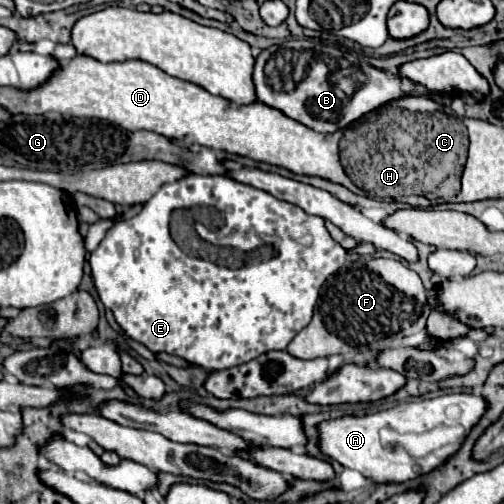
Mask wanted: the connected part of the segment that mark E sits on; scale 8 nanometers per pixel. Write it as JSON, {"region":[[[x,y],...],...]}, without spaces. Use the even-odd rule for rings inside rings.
{"region":[[[193,175],[193,177],[181,179],[181,181],[175,181],[175,183],[169,183],[169,185],[161,185],[157,189],[157,193],[143,205],[143,209],[131,221],[123,221],[123,223],[113,225],[107,231],[107,235],[103,237],[103,241],[99,243],[99,247],[91,253],[89,265],[91,265],[91,275],[93,275],[93,281],[95,281],[99,299],[103,301],[103,305],[107,309],[113,311],[115,321],[119,323],[119,327],[123,329],[123,333],[129,339],[145,345],[153,353],[177,355],[177,357],[181,357],[189,363],[205,367],[207,371],[217,371],[217,369],[229,369],[229,367],[235,367],[235,365],[243,365],[243,363],[247,363],[247,361],[251,361],[251,359],[255,359],[255,357],[259,357],[261,353],[267,353],[267,351],[287,349],[289,341],[303,327],[307,327],[307,323],[311,321],[313,309],[315,309],[317,299],[319,299],[321,285],[327,281],[329,275],[333,275],[335,271],[339,271],[339,267],[343,267],[345,257],[347,257],[347,251],[329,235],[329,231],[323,225],[323,219],[307,215],[301,207],[295,207],[293,203],[275,199],[267,191],[255,189],[251,185],[245,185],[245,183],[237,183],[230,177]],[[177,217],[183,217],[185,223],[193,223],[193,229],[191,229],[193,245],[191,247],[189,245],[183,247],[171,237],[171,231],[173,231],[171,225],[175,223]]]}

